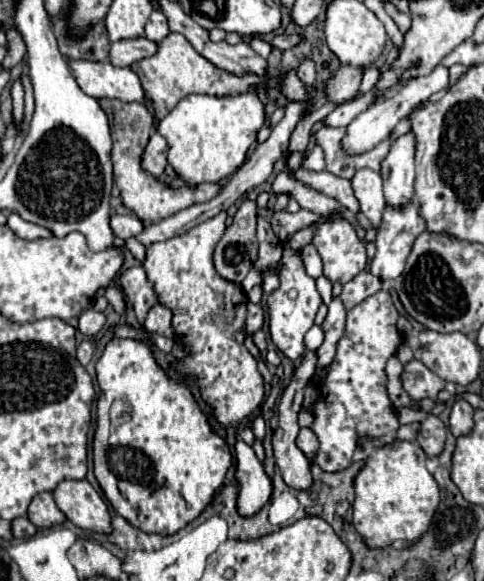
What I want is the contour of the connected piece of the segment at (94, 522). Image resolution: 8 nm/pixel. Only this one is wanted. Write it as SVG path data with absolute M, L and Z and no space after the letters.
M87 479L59 483L53 497L73 525L105 535L111 533L109 509Z

